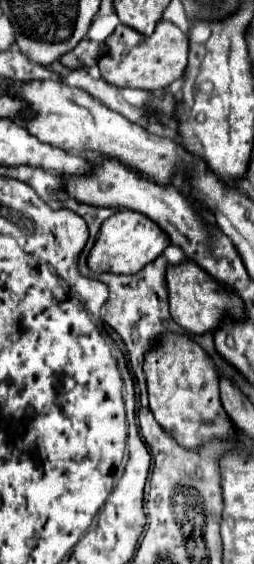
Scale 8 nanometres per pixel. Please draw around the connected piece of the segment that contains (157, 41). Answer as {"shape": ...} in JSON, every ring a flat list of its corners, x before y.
{"shape":[[160,20,160,24,156,24,154,34,148,38,140,36,140,32,124,24,118,24,116,30,104,40,104,44,108,50,104,56,100,56,98,68,102,78,112,86,156,92,168,88,174,80,182,78,184,74,186,58,188,58,188,38,172,22]]}

